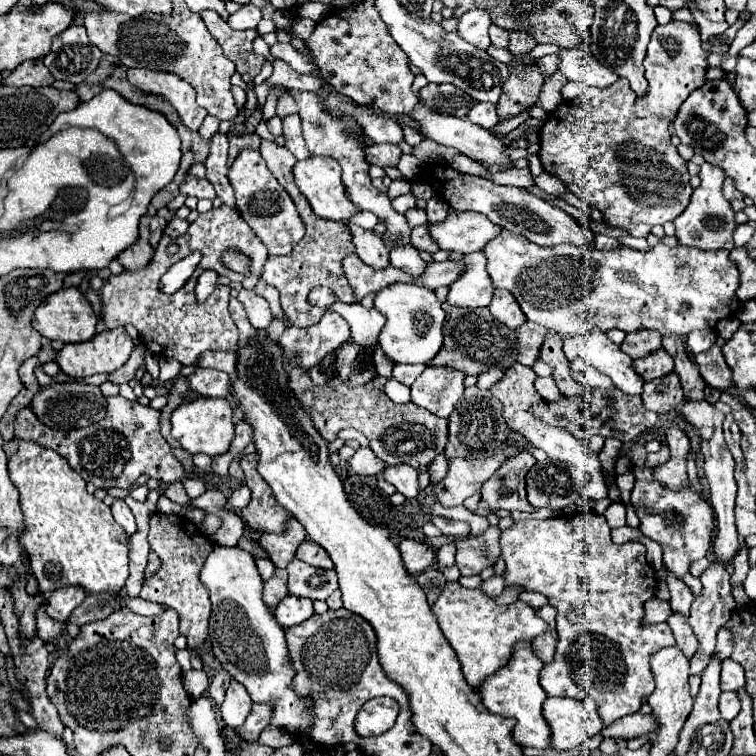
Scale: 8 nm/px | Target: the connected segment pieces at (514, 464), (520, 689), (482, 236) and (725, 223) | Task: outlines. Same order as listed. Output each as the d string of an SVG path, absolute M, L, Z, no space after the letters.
M523 451L501 465L493 477L489 477L481 487L481 499L493 509L505 511L527 511L533 509L527 503L525 495L525 475L535 465L535 457L529 451Z
M519 641L513 647L509 663L505 667L501 667L499 671L495 671L493 675L489 675L479 685L481 687L479 695L481 695L481 703L487 707L487 711L491 711L493 715L501 715L501 717L513 717L517 721L513 731L511 731L517 745L537 747L537 749L551 749L549 747L549 727L547 727L547 723L541 715L543 701L547 699L543 687L539 685L541 667L543 667L543 663L533 653L531 643L529 641Z
M449 213L443 223L429 227L441 249L459 253L483 251L485 245L501 233L501 227L481 213Z
M711 163L701 165L701 171L699 171L701 185L693 191L691 203L687 205L687 209L675 219L677 239L681 245L699 247L699 249L727 249L727 251L733 249L733 231L737 223L735 223L735 211L731 203L723 197L725 177L727 177L725 171L719 167Z

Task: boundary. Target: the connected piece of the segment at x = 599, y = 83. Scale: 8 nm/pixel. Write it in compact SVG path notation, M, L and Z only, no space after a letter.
M567 49L559 55L559 71L569 81L579 81L587 87L609 87L617 81L617 75L611 69L607 69L603 63L599 63L591 53L585 53L583 49Z

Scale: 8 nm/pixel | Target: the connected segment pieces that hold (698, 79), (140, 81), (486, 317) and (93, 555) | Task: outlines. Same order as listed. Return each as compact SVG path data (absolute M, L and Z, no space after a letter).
M671 21L667 25L655 27L645 57L645 77L649 81L649 87L647 93L635 101L635 115L657 115L665 117L667 121L673 121L679 113L679 107L691 95L691 91L707 83L707 67L707 51L701 49L697 27L683 21Z
M129 69L127 79L137 89L151 95L159 95L167 103L171 103L187 129L191 131L201 129L207 111L203 107L197 107L195 91L193 87L189 87L189 83L177 79L177 75L167 75L163 71L145 71L145 69Z
M445 303L443 311L447 313L445 327L443 327L443 347L429 361L429 367L447 365L467 375L479 375L489 367L501 367L507 371L517 361L517 337L509 327L501 327L501 323L493 319L489 309L469 311L469 309L451 307L449 303Z
M19 441L19 451L9 457L9 477L19 491L25 515L21 543L31 559L31 571L43 593L79 585L87 593L119 595L129 577L127 533L111 517L109 507L87 493L85 481L71 471L55 451Z

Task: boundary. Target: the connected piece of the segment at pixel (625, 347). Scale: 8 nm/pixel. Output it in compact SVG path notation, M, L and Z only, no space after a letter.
M631 331L621 343L621 351L631 359L649 355L649 351L655 351L655 347L661 347L661 335L657 331Z

